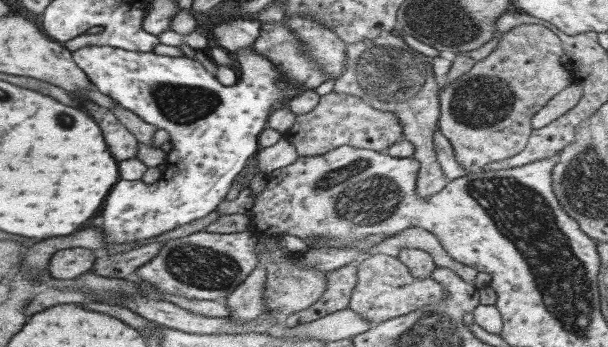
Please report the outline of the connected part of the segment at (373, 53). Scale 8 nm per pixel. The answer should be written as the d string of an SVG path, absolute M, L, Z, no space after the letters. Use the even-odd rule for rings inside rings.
M390 34L379 35L368 41L357 41L346 45L347 68L333 82L333 92L355 95L367 102L371 108L387 110L397 117L401 124L402 139L413 145L412 157L419 163L415 182L415 195L429 197L438 193L448 179L444 176L439 160L436 158L436 148L433 146L433 136L436 130L437 115L439 114L438 89L445 85L446 75L433 76L431 59L418 53Z

